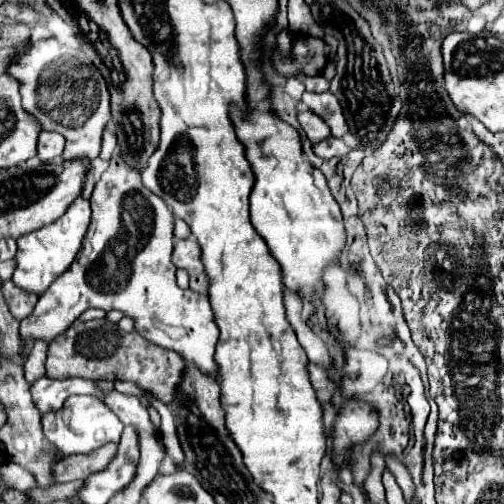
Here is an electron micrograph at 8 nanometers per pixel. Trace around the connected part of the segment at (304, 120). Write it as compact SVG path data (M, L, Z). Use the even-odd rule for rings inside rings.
M310 110L298 114L298 122L300 122L302 130L306 132L306 136L308 136L308 140L310 140L312 144L316 144L316 142L320 142L320 140L324 140L324 138L330 136L328 124L324 124L322 118L318 118L316 114L312 114Z

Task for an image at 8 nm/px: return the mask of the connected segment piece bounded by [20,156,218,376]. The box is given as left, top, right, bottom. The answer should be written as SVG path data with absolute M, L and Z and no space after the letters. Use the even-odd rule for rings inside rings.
M120 156L110 160L108 170L102 174L92 192L92 220L88 232L82 240L82 248L70 268L56 280L52 286L38 298L34 312L20 322L20 336L24 340L46 340L50 342L56 334L62 334L84 310L102 308L102 310L120 310L124 316L134 320L136 332L150 340L152 344L176 350L186 362L192 362L204 370L204 374L216 376L214 346L218 342L218 326L214 322L214 312L208 302L208 294L196 294L190 288L182 290L176 286L176 268L170 260L174 248L174 214L168 210L164 200L152 194L140 182L140 174L124 166Z

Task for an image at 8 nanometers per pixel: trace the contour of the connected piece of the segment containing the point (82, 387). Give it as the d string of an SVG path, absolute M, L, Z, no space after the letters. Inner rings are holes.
M42 376L30 386L30 394L32 394L32 402L38 408L38 412L46 414L46 412L60 410L66 398L72 394L100 396L100 390L94 380L86 380L86 378L54 380L54 378Z

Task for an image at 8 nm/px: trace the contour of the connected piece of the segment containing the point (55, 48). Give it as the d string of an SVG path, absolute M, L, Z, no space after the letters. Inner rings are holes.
M48 38L26 44L26 48L12 58L6 72L20 82L22 108L40 122L42 130L60 132L64 136L64 160L84 154L84 158L91 161L100 154L102 130L110 120L110 102L106 82L90 60L74 58L72 50Z

